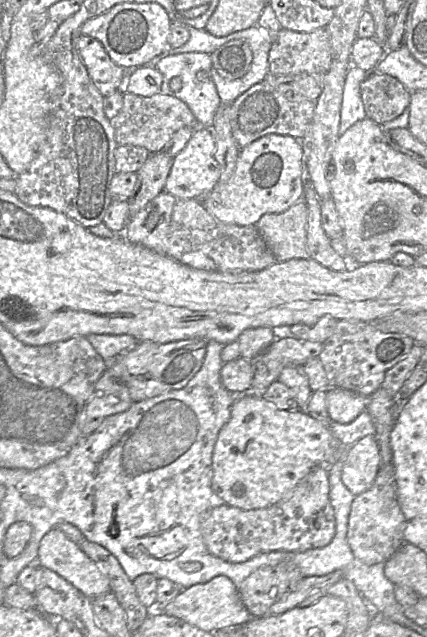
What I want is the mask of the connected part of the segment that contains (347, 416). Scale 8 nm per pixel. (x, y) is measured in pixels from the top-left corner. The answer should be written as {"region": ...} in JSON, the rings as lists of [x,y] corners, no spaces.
{"region":[[[342,388],[327,389],[327,410],[331,420],[348,424],[366,411],[366,396]]]}

